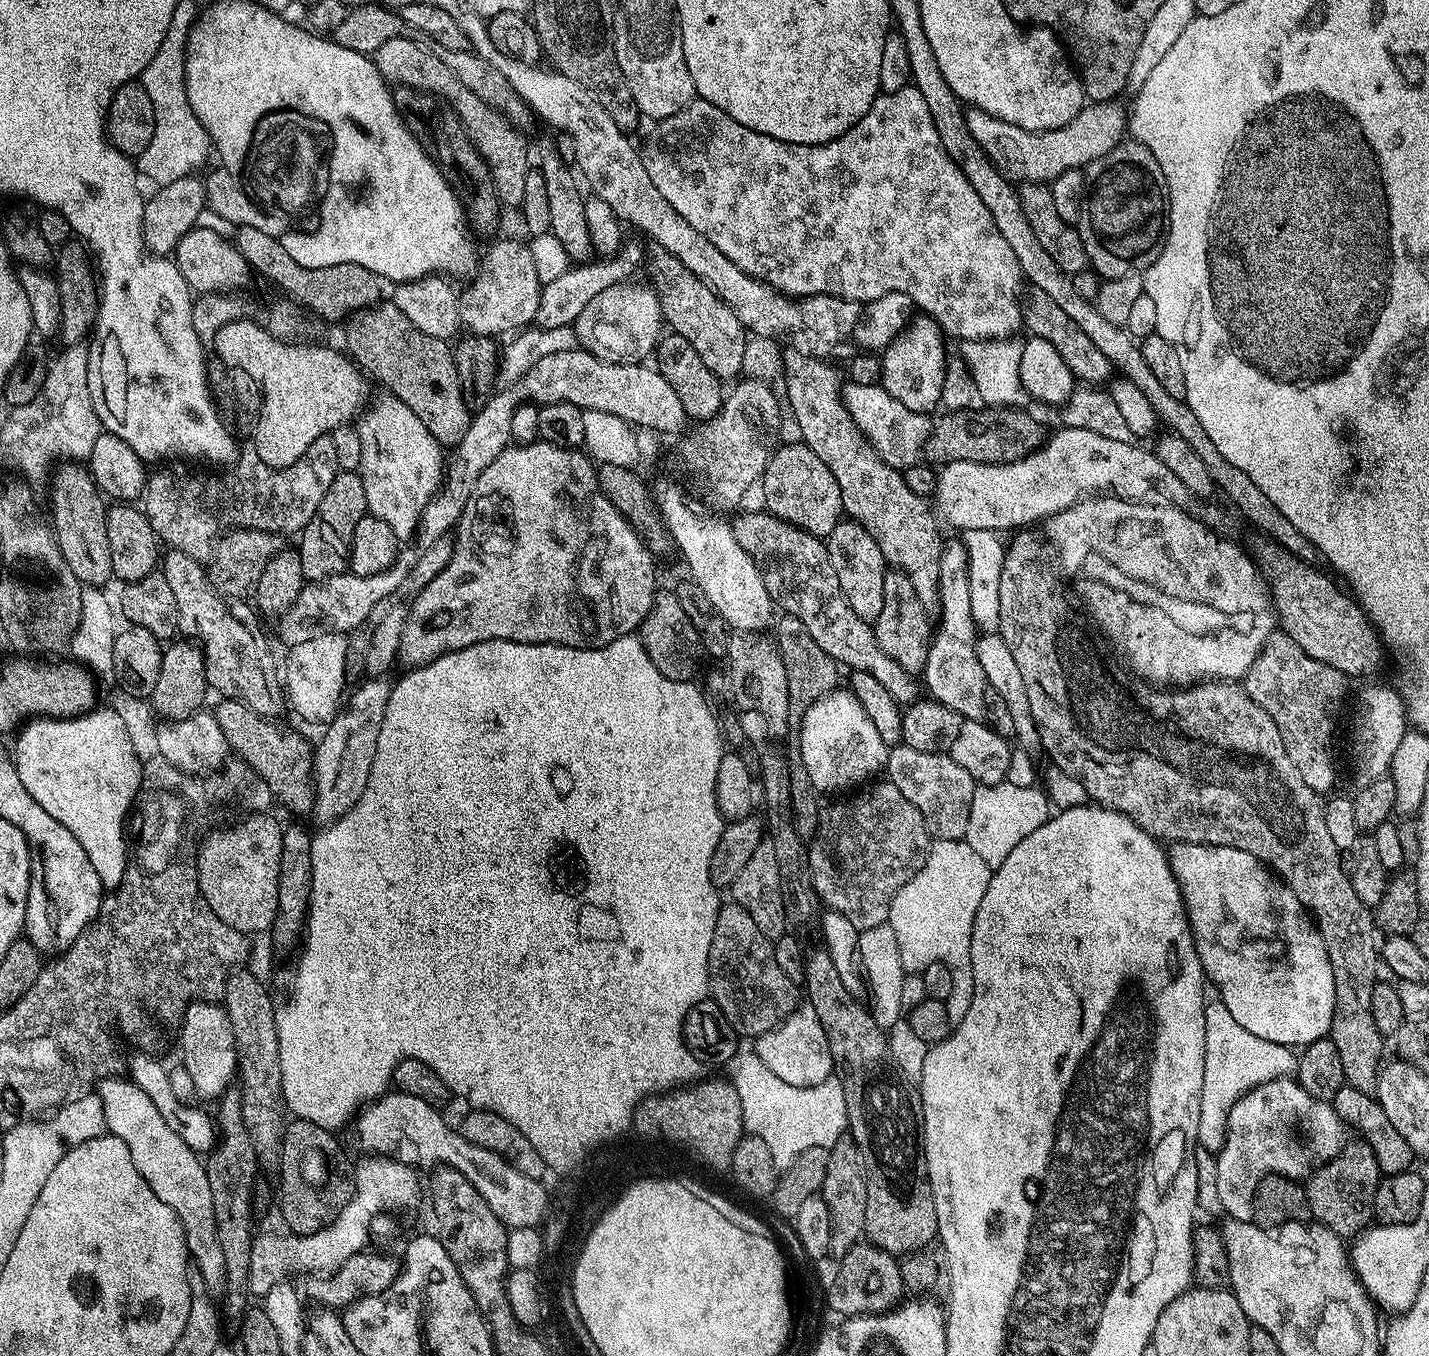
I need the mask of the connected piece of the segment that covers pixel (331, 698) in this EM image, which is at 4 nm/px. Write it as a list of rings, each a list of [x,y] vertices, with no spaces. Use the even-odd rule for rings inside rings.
[[[327,632],[301,644],[291,645],[288,669],[283,669],[282,680],[286,685],[286,700],[304,720],[327,722],[340,711],[345,695],[346,658],[349,637],[339,632]]]

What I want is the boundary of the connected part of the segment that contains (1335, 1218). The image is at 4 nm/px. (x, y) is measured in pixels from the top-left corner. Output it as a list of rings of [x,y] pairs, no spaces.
[[[1363,1142],[1355,1143],[1345,1143],[1344,1149],[1330,1163],[1317,1168],[1306,1181],[1311,1219],[1316,1219],[1317,1225],[1329,1228],[1335,1236],[1341,1238],[1355,1237],[1373,1223],[1374,1194],[1378,1194],[1382,1179],[1374,1150],[1370,1150],[1370,1146]]]

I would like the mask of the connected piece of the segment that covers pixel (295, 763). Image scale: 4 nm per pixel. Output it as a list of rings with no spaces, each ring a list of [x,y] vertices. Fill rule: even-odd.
[[[224,698],[218,701],[212,713],[217,720],[229,749],[247,763],[266,782],[273,799],[294,812],[309,813],[313,806],[315,788],[312,785],[313,747],[300,734],[286,730],[267,716],[250,710],[240,700]]]

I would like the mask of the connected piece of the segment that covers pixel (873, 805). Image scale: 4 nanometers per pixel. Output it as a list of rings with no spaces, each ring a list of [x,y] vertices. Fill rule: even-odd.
[[[887,780],[873,781],[863,787],[860,793],[848,800],[832,804],[819,811],[814,835],[806,852],[808,873],[812,876],[812,889],[821,901],[828,903],[833,912],[850,918],[858,930],[886,924],[890,914],[892,899],[897,890],[906,886],[928,857],[930,837],[922,815],[898,791],[892,782]]]

